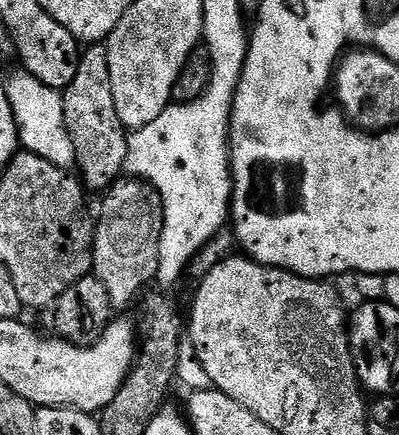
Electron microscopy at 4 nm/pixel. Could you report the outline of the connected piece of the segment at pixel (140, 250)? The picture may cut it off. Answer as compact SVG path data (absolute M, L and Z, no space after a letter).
M124 176L113 182L103 198L100 218L98 214L94 222L92 268L110 296L113 311L124 312L135 300L136 293L148 281L151 283L158 272L164 205L156 189L135 176Z

